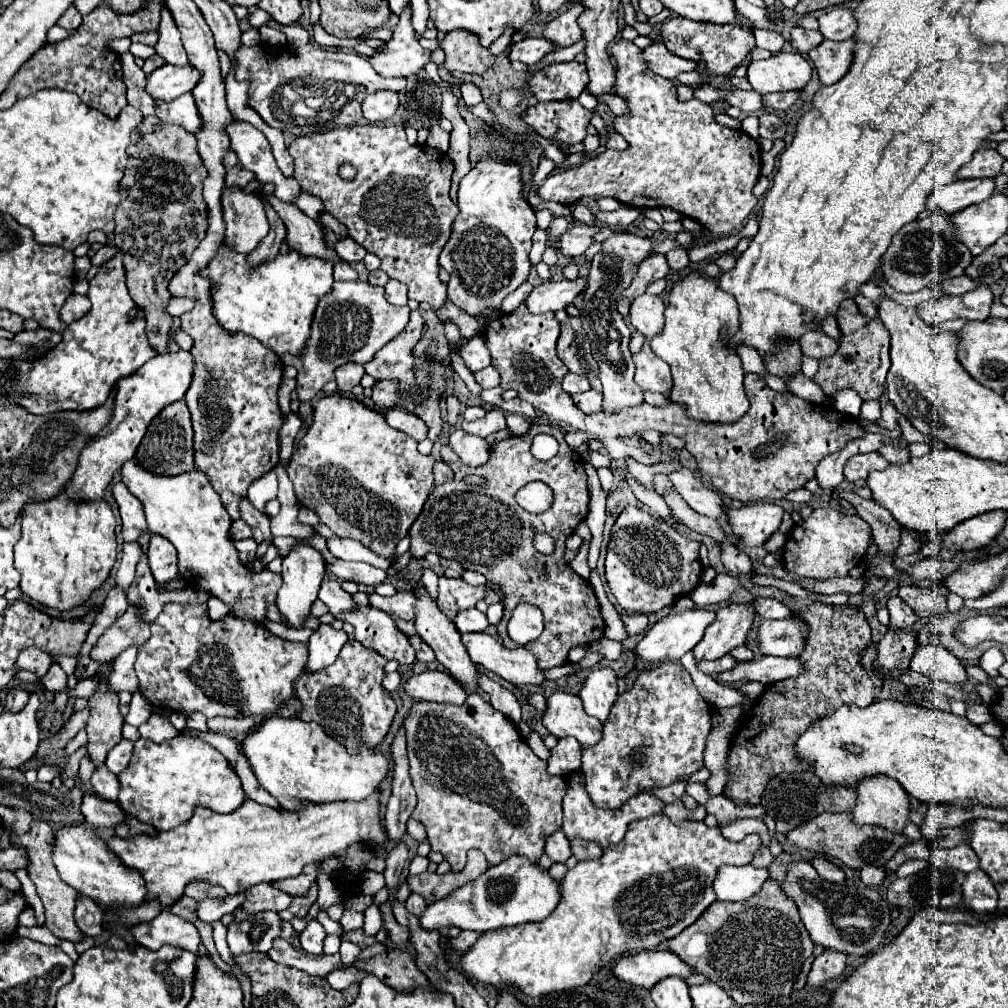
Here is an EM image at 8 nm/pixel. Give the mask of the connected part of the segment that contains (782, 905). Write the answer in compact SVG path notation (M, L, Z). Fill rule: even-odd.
M767 879L763 889L743 903L711 903L703 915L691 927L687 927L687 931L683 931L683 935L667 941L667 947L685 963L695 967L697 973L707 975L711 981L723 987L741 1007L751 1003L767 1003L771 999L789 995L803 961L813 953L813 943L807 935L807 929L803 927L795 901L785 895L781 883L775 879Z

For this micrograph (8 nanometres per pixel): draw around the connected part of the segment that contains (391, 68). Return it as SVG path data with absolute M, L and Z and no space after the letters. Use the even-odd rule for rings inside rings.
M407 5L399 15L393 39L387 41L385 47L381 47L371 59L371 65L375 67L375 71L379 71L379 75L409 77L419 73L431 61L431 51L423 49L415 37L411 17L413 11L411 5Z

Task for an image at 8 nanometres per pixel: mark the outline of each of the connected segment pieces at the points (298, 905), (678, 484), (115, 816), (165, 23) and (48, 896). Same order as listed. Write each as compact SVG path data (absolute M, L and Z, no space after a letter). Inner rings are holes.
M315 885L307 895L295 897L293 903L291 903L291 907L289 907L287 911L279 913L279 917L281 917L281 919L287 919L287 921L291 921L291 919L295 919L295 917L305 919L307 913L309 913L309 907L311 907L315 901L317 901L317 885Z
M679 463L679 469L667 473L667 477L675 485L675 491L681 493L685 497L685 501L693 509L697 509L701 515L715 517L715 519L721 519L727 515L727 507L723 505L721 495L717 491L705 487L701 477L695 475L691 469L687 469Z
M85 793L81 811L87 823L99 829L115 829L117 825L125 823L125 811L119 807L119 803L99 799L91 793Z
M167 7L163 9L161 15L161 25L159 25L159 41L155 45L157 55L161 55L167 63L175 63L175 65L187 65L189 59L185 55L185 49L181 45L181 35L179 29L175 27L171 13L167 11Z
M35 821L29 829L27 835L23 837L17 837L11 841L13 845L23 845L27 847L27 857L29 857L29 867L27 867L27 873L29 877L33 879L33 883L37 885L37 893L45 905L45 927L59 939L67 939L71 943L81 943L85 939L85 935L81 933L81 929L75 925L75 901L77 901L77 891L73 887L69 887L67 883L61 881L59 873L57 873L57 867L53 865L53 845L55 845L55 833L51 829L49 823L45 821Z

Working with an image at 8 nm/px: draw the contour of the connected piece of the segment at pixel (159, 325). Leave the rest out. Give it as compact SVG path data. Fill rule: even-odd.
M145 117L139 123L139 127L131 133L131 147L127 151L129 161L125 177L121 179L121 203L115 211L115 245L125 253L123 265L127 267L127 287L135 303L145 311L149 343L157 349L157 353L169 353L173 317L167 313L167 305L171 301L167 285L171 281L171 275L175 275L175 271L183 267L183 263L187 263L205 235L207 205L201 197L201 189L207 171L197 153L195 135L183 131L183 127L167 125L157 117Z

